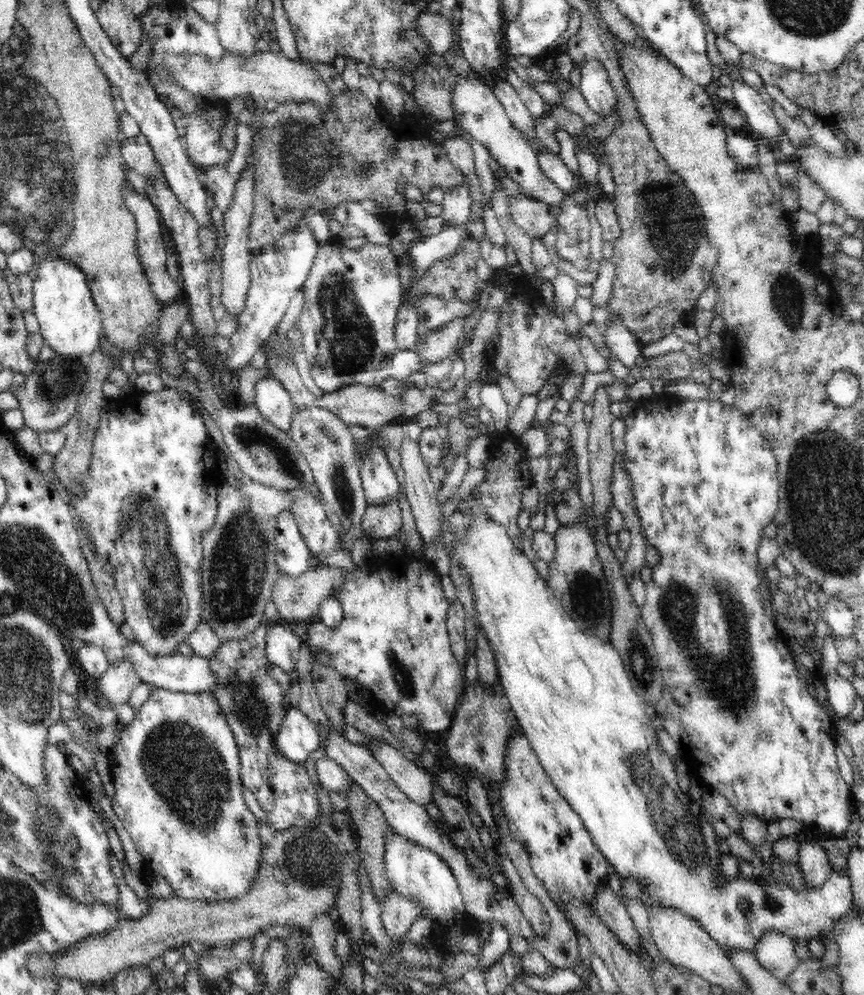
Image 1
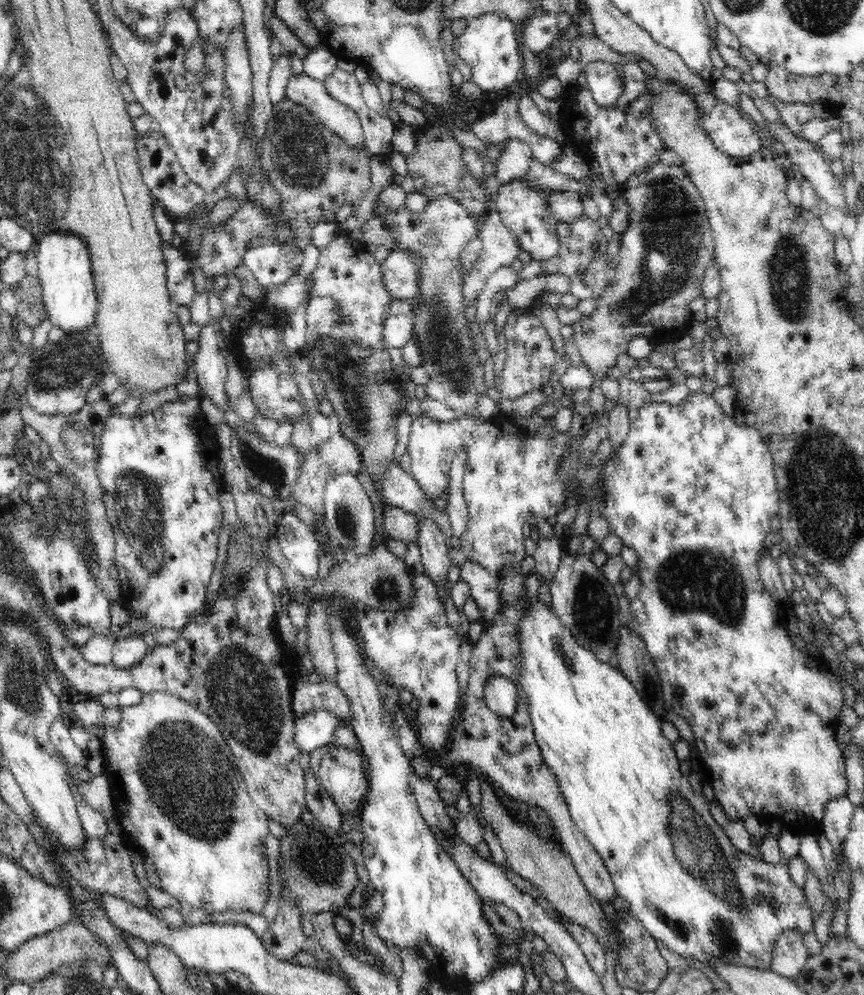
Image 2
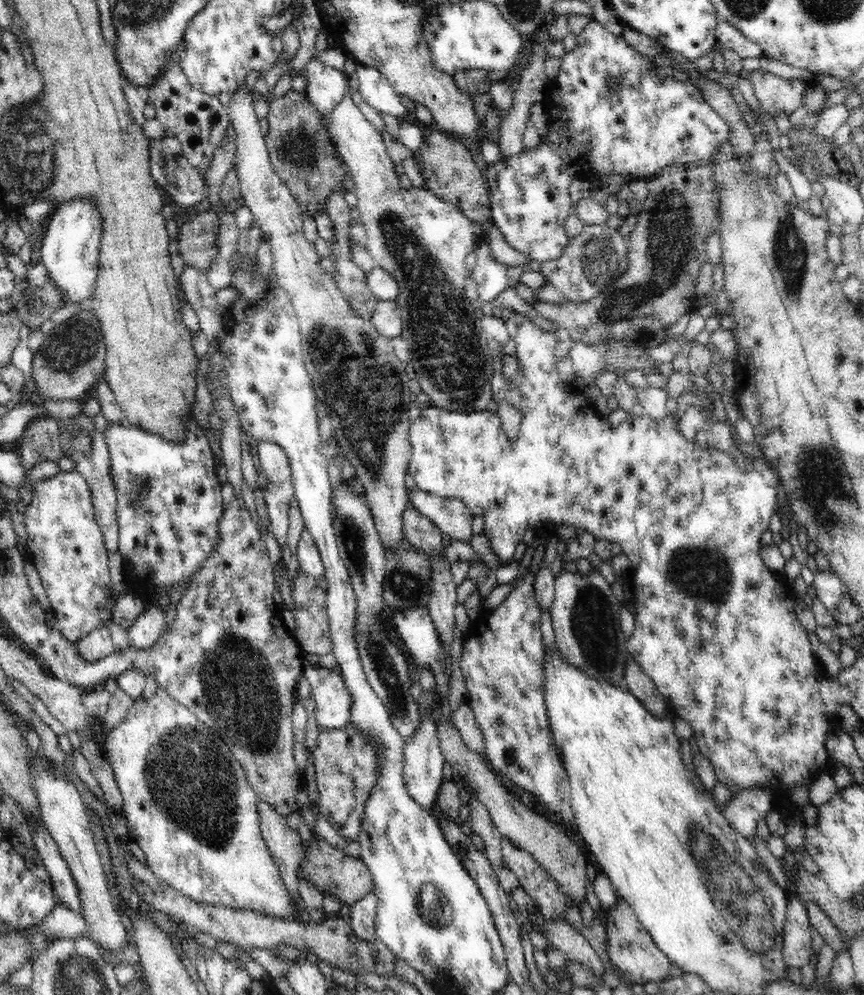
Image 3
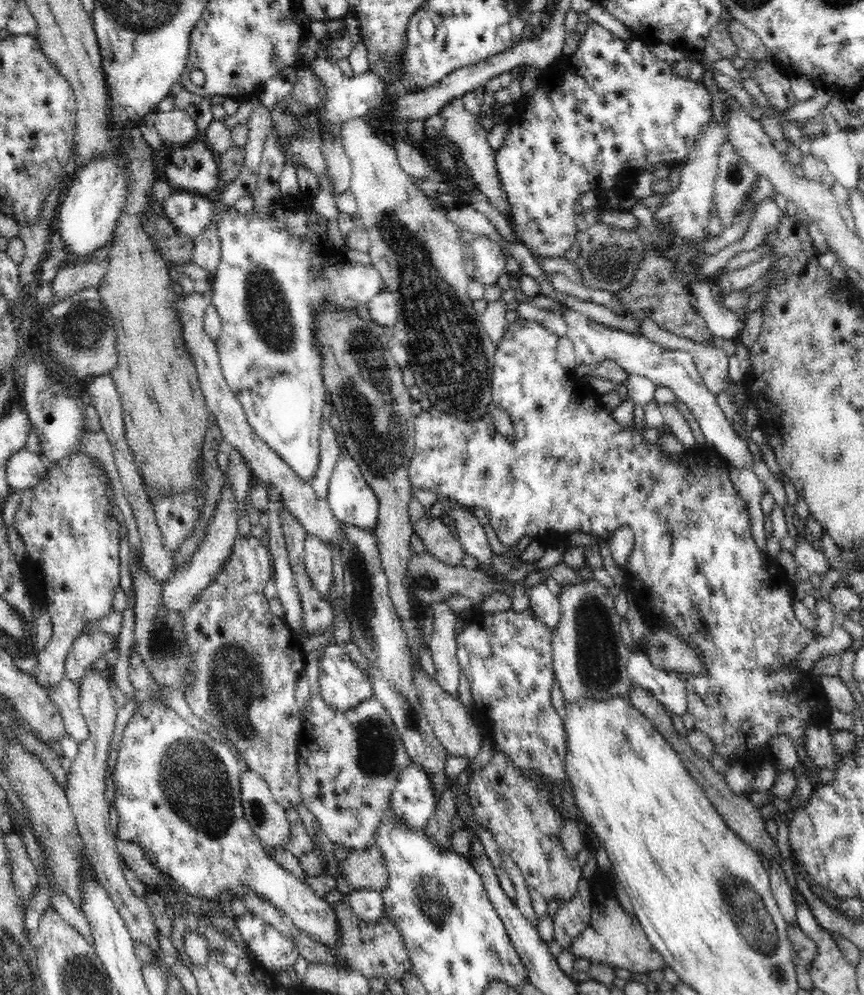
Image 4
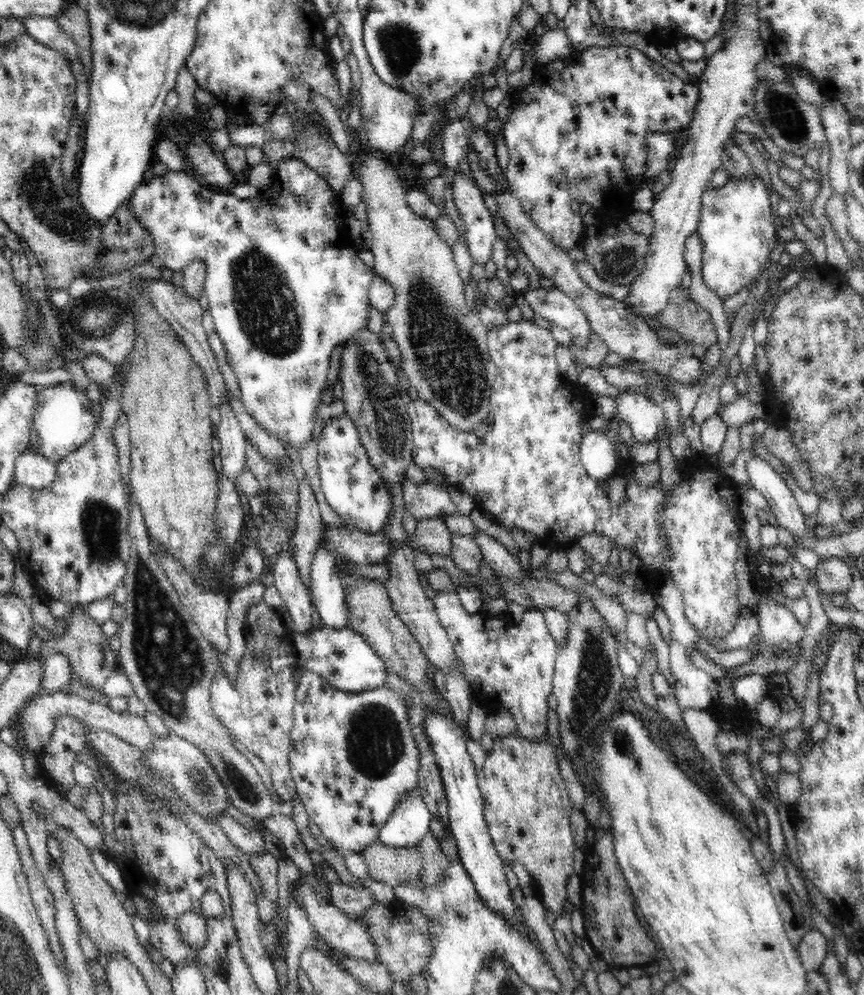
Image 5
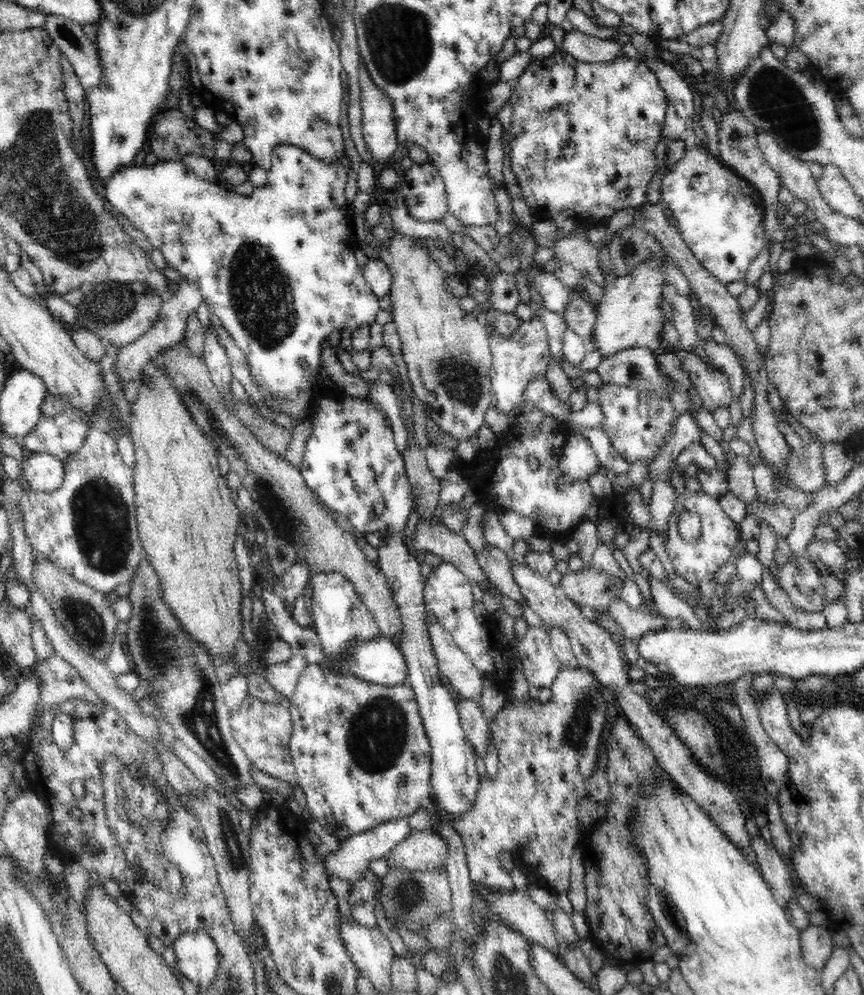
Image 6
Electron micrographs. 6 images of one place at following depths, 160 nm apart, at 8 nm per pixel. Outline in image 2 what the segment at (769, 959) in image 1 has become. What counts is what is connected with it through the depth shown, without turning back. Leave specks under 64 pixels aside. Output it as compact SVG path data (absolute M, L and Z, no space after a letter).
M784 931L774 945L770 970L780 976L796 978L811 956L804 945L803 936L796 931Z

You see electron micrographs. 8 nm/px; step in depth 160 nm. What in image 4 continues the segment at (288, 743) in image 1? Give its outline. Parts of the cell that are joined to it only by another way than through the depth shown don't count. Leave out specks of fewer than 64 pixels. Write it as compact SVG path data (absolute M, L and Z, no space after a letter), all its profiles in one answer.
M333 643L323 648L319 664L320 695L326 706L334 711L346 712L356 708L358 704L373 697L373 684L369 682L367 673L360 669L346 651L344 643Z

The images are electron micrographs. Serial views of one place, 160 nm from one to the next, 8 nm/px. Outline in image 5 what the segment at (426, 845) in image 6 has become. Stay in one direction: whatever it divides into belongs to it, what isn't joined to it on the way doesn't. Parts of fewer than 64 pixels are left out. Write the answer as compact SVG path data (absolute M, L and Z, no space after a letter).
M382 841L371 842L363 851L370 876L378 882L396 886L402 879L421 873L422 851L417 846L392 847Z

